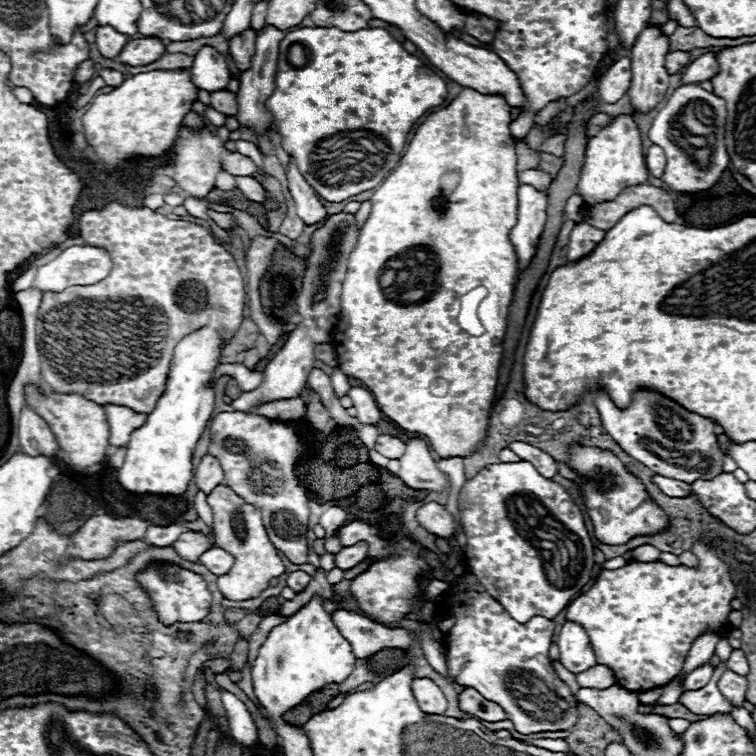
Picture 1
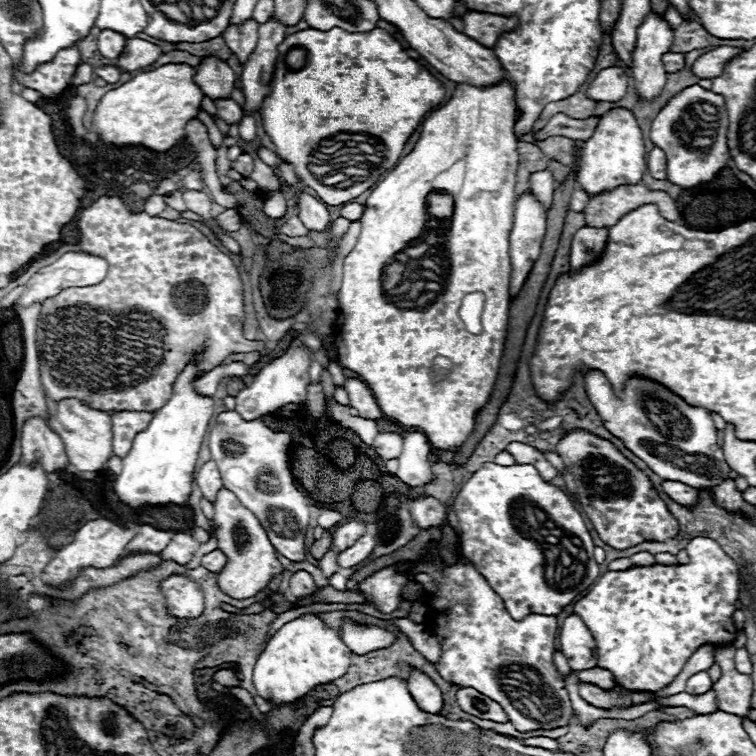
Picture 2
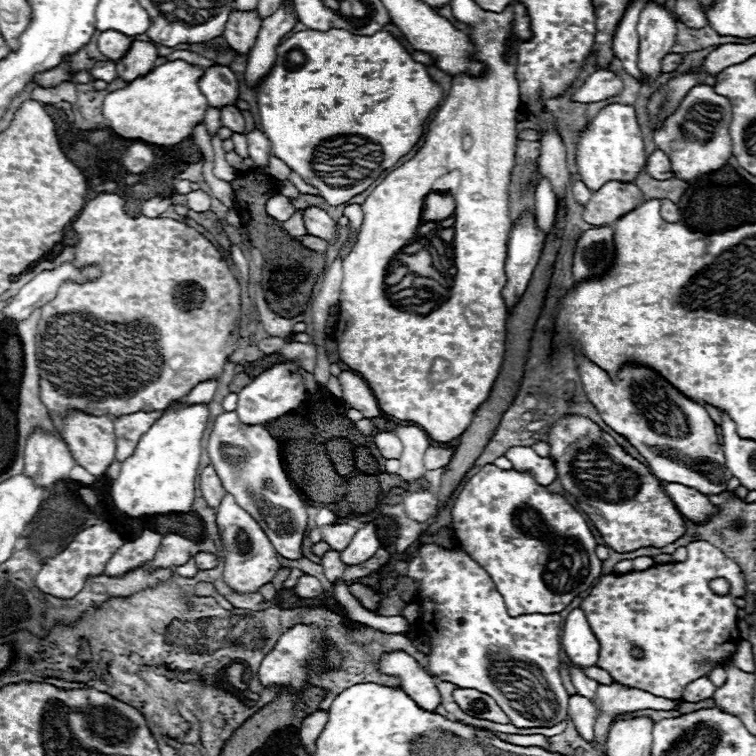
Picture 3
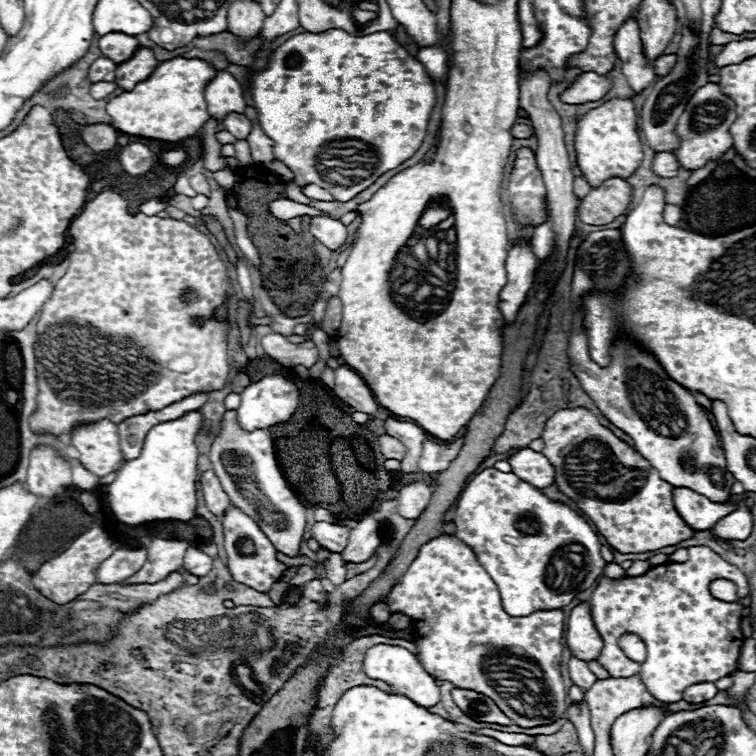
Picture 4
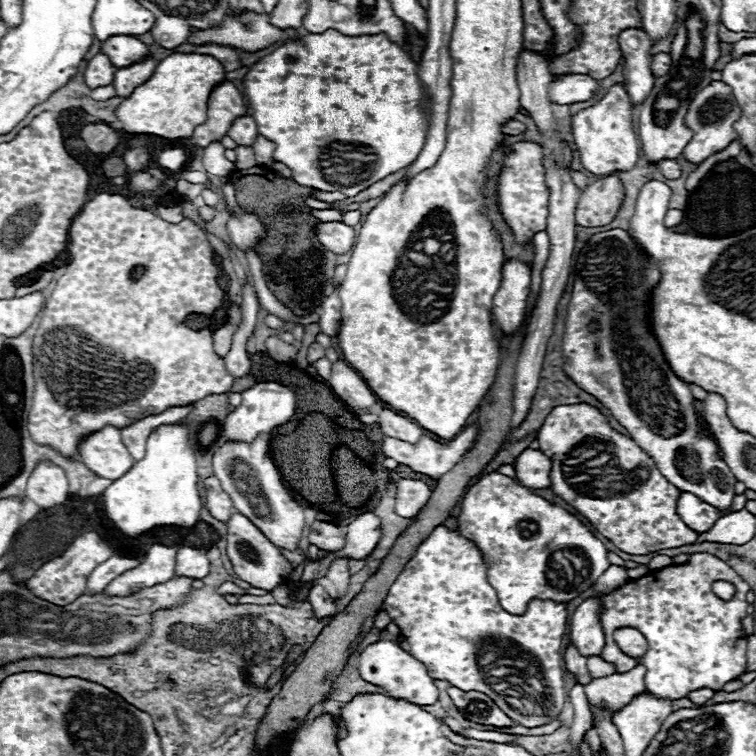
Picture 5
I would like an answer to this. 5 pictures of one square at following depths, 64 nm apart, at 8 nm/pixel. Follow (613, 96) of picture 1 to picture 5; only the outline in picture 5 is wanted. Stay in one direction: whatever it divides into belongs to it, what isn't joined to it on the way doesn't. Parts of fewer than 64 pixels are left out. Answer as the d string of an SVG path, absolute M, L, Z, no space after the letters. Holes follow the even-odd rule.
M562 76L550 82L548 86L548 100L556 104L574 104L574 102L584 102L594 96L598 90L598 82L592 80L590 76Z

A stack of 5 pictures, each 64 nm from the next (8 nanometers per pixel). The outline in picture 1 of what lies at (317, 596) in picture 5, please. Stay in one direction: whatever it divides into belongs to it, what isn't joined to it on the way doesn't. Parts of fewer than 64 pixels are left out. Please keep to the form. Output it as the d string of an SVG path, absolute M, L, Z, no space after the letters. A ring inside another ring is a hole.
M302 570L288 574L288 588L292 588L296 594L302 592L308 586L308 582L310 582L310 574L306 574Z

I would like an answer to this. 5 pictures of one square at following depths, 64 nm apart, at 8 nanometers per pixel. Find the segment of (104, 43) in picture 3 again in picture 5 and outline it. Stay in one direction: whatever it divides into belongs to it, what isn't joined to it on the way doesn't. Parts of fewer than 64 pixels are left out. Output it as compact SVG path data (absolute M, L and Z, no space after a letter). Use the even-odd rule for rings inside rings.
M112 36L102 42L102 52L110 58L110 62L114 62L116 68L130 66L146 56L152 56L148 46L134 36Z

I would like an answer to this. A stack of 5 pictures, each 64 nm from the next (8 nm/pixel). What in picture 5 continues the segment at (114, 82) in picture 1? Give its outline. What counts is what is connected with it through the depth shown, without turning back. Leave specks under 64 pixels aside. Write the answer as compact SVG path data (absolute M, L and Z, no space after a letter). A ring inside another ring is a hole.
M98 52L88 62L88 66L84 70L84 82L86 82L88 88L98 88L98 86L112 84L114 72L116 72L116 66L112 66L110 58L104 52Z

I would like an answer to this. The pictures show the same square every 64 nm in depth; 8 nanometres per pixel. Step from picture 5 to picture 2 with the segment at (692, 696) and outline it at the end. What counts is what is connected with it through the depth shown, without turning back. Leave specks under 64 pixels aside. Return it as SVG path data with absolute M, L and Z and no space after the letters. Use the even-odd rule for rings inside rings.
M698 672L694 676L688 678L688 684L686 684L686 692L688 694L706 694L708 690L712 688L712 680L708 676L708 672Z

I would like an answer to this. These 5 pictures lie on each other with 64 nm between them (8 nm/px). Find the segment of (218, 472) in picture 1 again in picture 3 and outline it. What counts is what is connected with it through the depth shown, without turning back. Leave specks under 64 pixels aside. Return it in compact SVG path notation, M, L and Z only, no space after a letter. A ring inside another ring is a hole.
M206 466L206 468L200 472L198 482L200 482L202 498L206 500L206 504L208 504L210 508L216 510L216 508L220 506L224 494L226 494L226 490L222 488L222 482L220 482L218 474L214 472L214 468L212 468L212 466Z

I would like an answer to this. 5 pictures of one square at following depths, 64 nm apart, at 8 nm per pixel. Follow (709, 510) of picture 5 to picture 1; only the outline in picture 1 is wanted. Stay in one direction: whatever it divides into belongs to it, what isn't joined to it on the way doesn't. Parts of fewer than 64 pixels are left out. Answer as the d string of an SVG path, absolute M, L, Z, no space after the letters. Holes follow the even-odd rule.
M654 476L654 482L658 484L658 488L670 496L670 498L686 498L692 494L690 484L680 482L680 480L672 480L672 478L664 478L664 476Z

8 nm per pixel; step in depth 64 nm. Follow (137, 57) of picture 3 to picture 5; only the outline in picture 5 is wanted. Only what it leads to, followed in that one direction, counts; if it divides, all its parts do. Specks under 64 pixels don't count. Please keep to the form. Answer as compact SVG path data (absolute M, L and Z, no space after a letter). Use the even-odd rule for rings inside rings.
M146 58L142 62L136 62L128 68L120 68L114 74L114 88L116 88L116 96L120 98L128 98L136 86L140 86L142 82L146 82L146 78L150 78L150 74L156 68L156 60L154 58Z

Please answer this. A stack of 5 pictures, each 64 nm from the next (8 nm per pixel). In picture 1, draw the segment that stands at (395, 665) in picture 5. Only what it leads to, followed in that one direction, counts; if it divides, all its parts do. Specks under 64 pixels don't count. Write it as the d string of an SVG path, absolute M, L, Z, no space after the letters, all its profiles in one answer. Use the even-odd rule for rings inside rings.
M414 678L412 694L414 694L420 710L426 714L444 714L448 708L448 702L446 702L442 690L430 678Z

